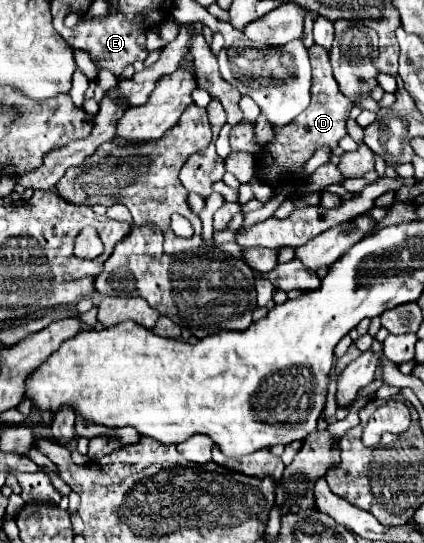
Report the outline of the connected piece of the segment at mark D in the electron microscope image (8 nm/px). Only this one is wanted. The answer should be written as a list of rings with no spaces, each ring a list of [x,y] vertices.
[[[312,45],[310,49],[310,63],[312,63],[312,101],[304,113],[300,113],[290,125],[282,125],[274,129],[274,139],[266,145],[260,145],[254,135],[254,123],[240,121],[230,131],[230,147],[232,151],[244,151],[254,155],[256,159],[256,179],[270,187],[280,187],[286,183],[300,183],[306,181],[310,175],[304,171],[306,161],[312,157],[312,153],[328,145],[332,149],[338,147],[338,141],[346,135],[346,119],[350,115],[350,109],[354,103],[344,97],[338,89],[338,83],[332,75],[328,51],[320,45]]]

